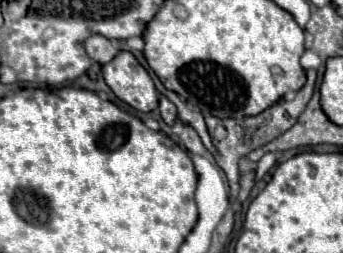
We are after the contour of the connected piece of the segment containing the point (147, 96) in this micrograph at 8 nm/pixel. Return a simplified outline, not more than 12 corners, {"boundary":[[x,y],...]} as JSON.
{"boundary":[[128,51],[102,67],[114,95],[150,113],[158,91],[148,71]]}

